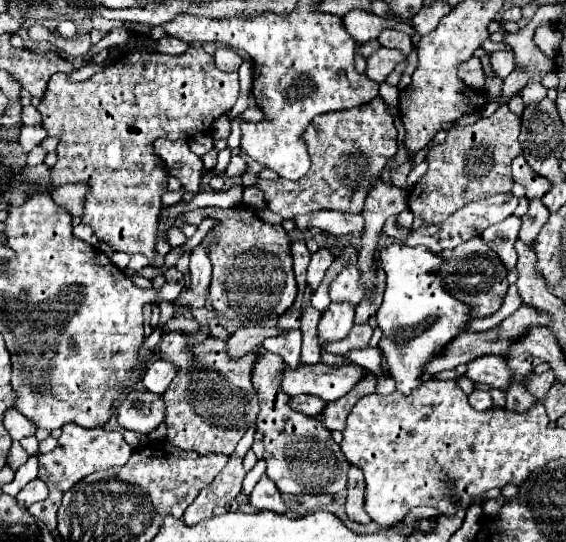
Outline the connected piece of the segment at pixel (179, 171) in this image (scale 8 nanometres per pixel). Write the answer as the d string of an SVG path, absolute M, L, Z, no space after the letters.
M154 140L156 154L166 162L170 176L182 182L186 192L198 192L200 172L202 172L202 158L198 158L186 144L186 140Z

